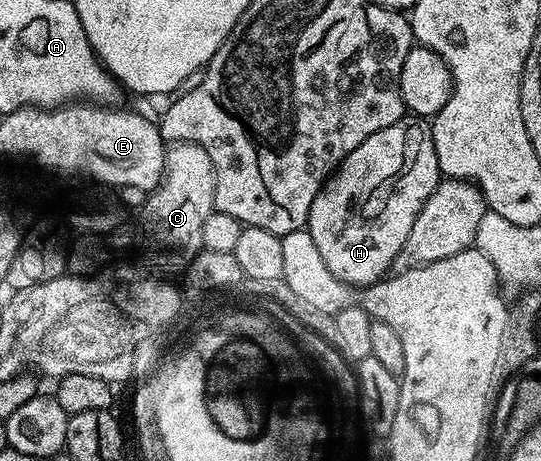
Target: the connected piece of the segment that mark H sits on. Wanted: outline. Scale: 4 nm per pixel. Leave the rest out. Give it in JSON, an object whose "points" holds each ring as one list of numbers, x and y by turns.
{"points":[[406,115,401,121,392,123,392,127,384,127,376,131,376,135,368,135,352,155,339,163,316,199,312,199,306,228,312,235,312,243,316,243,316,251,320,251,320,259,328,263,328,271,351,287,365,287,383,280,391,272,396,255,400,255,400,247,404,247,412,231,412,223,416,223,416,215,420,215,428,195,432,195,439,180,434,130,425,120]]}

